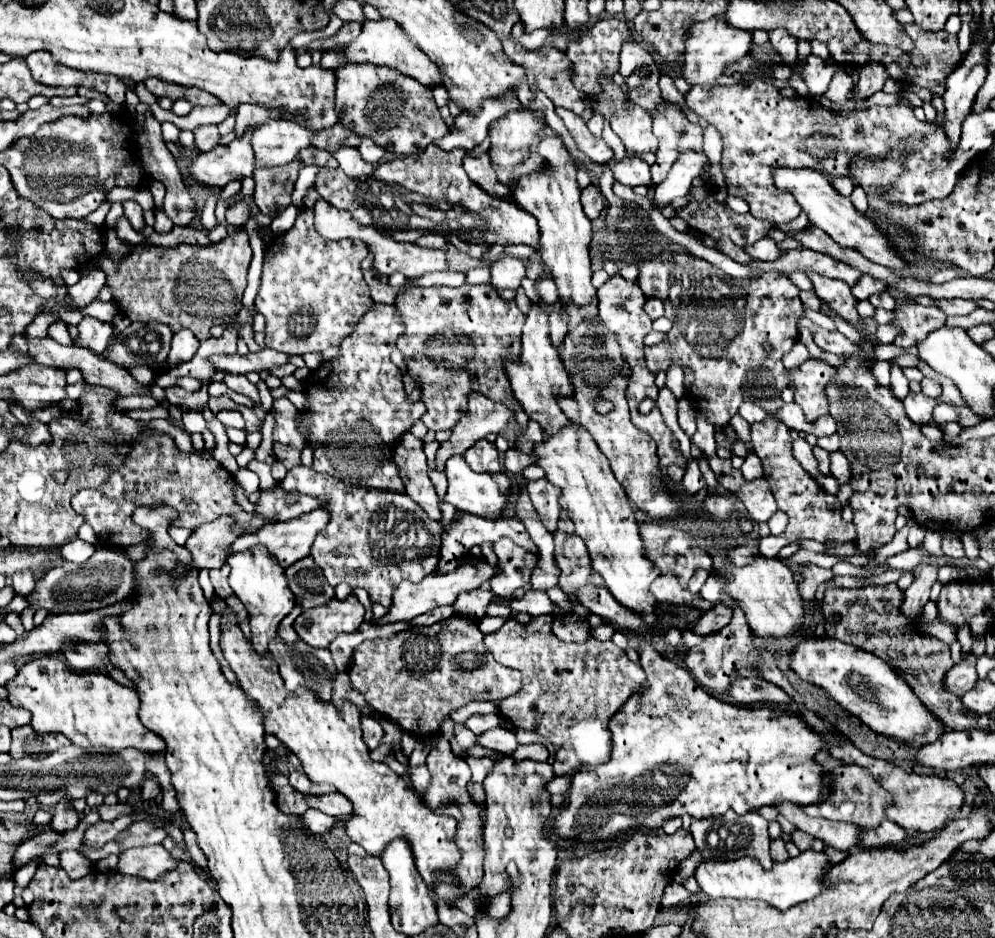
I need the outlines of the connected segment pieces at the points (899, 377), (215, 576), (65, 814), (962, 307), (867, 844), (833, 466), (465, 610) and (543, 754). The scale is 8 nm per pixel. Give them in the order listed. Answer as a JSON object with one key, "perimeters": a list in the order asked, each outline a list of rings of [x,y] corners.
{"perimeters":[[[[892,366],[892,382],[890,382],[890,386],[892,386],[894,394],[896,394],[900,400],[906,398],[906,394],[910,392],[910,390],[908,390],[908,378],[902,374],[902,370],[900,370],[898,366]]],[[[224,564],[222,568],[216,568],[216,570],[210,570],[210,580],[212,580],[212,584],[214,584],[214,590],[216,590],[216,594],[220,596],[220,598],[228,598],[228,596],[232,596],[234,592],[230,590],[230,586],[228,586],[228,575],[230,574],[230,568]]],[[[71,800],[60,801],[51,819],[51,830],[65,832],[77,827],[79,818],[77,812],[71,807]]],[[[934,300],[934,306],[942,308],[946,316],[954,316],[954,314],[970,314],[972,310],[976,310],[976,304],[970,300]]],[[[884,820],[874,830],[862,830],[862,846],[858,846],[858,850],[876,848],[876,846],[906,846],[906,838],[908,832],[902,826]]],[[[840,451],[830,454],[830,472],[838,476],[838,484],[846,484],[852,476],[848,460],[844,460],[844,455]]],[[[480,588],[470,592],[463,592],[452,605],[456,614],[470,619],[480,619],[485,615],[486,607],[497,596],[492,591],[483,591]]],[[[519,744],[513,753],[510,754],[516,760],[532,759],[545,762],[549,757],[549,752],[542,744]]]]}

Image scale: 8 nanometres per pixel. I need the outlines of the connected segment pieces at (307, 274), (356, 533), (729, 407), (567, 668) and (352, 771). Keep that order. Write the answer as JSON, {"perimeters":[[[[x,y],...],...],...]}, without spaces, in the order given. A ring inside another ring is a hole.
{"perimeters":[[[[304,210],[302,214],[298,214],[294,226],[286,234],[272,236],[264,254],[262,282],[256,296],[256,308],[266,318],[266,346],[296,356],[304,356],[308,352],[322,352],[330,346],[338,348],[340,342],[354,330],[354,326],[374,304],[360,268],[366,254],[368,248],[360,240],[324,240],[314,230],[312,210]]],[[[306,466],[292,468],[286,474],[286,478],[280,482],[280,486],[286,492],[300,492],[300,494],[310,494],[314,498],[328,500],[328,506],[324,506],[324,508],[330,510],[332,518],[330,518],[330,524],[314,540],[312,558],[322,568],[330,586],[348,582],[356,588],[364,588],[372,602],[378,602],[388,608],[392,602],[392,592],[402,580],[420,582],[424,576],[432,574],[438,568],[438,550],[440,550],[438,530],[442,530],[442,526],[440,526],[440,522],[432,520],[414,500],[410,500],[410,496],[398,494],[398,492],[388,492],[388,490],[350,486],[338,478],[332,478],[328,474],[318,474]]],[[[664,246],[656,256],[644,254],[644,260],[638,268],[638,284],[648,298],[658,298],[664,302],[666,318],[674,322],[662,344],[644,348],[648,370],[654,374],[668,372],[672,364],[690,368],[694,372],[694,382],[688,386],[688,398],[712,426],[726,426],[726,422],[738,412],[744,400],[755,402],[774,413],[783,406],[783,400],[774,398],[774,394],[780,394],[788,382],[788,370],[782,366],[782,354],[792,350],[792,346],[798,342],[798,320],[804,316],[804,304],[798,298],[800,288],[792,284],[790,278],[776,272],[764,272],[760,278],[732,278],[702,258],[694,258],[690,254],[672,254],[668,246]],[[674,290],[680,290],[678,300],[674,300]],[[764,342],[774,346],[772,356],[766,354]],[[750,354],[756,354],[756,360],[750,360]]],[[[548,614],[532,616],[526,626],[508,620],[500,630],[484,636],[484,646],[494,656],[496,662],[500,662],[502,666],[512,666],[522,674],[522,690],[498,702],[500,716],[512,720],[516,728],[524,728],[544,736],[554,746],[556,760],[552,766],[558,776],[572,774],[574,770],[578,770],[578,766],[604,764],[610,758],[612,738],[606,718],[612,718],[614,712],[618,712],[620,706],[630,698],[630,694],[636,692],[646,682],[644,670],[638,662],[628,660],[626,652],[620,650],[612,640],[600,642],[596,638],[588,638],[586,642],[580,644],[574,642],[566,644],[558,640],[550,630]]],[[[214,596],[212,610],[220,616],[222,654],[238,676],[246,696],[262,710],[264,730],[274,734],[290,752],[298,756],[306,776],[312,782],[334,784],[338,792],[354,804],[354,812],[346,822],[346,834],[352,838],[352,842],[360,844],[368,854],[380,856],[394,838],[408,838],[418,872],[426,884],[432,886],[434,880],[452,880],[446,868],[460,860],[460,850],[454,842],[456,820],[428,810],[402,776],[392,772],[384,762],[374,762],[370,758],[368,746],[362,740],[360,710],[348,700],[344,702],[342,710],[338,710],[332,702],[318,702],[316,694],[306,688],[298,688],[296,692],[286,690],[274,658],[270,658],[270,654],[260,656],[252,648],[238,622],[234,622],[234,614],[230,614],[226,602]]]]}

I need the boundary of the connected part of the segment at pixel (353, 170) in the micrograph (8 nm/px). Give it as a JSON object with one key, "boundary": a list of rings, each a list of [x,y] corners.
{"boundary":[[[342,146],[338,148],[334,154],[332,154],[340,168],[350,176],[350,178],[370,178],[370,174],[374,172],[374,164],[370,162],[364,162],[360,152],[356,148],[350,148],[350,146]]]}

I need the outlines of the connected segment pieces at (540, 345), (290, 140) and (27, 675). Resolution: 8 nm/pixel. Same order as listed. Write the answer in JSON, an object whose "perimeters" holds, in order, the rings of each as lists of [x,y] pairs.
{"perimeters":[[[[534,304],[530,314],[526,316],[524,334],[522,334],[520,362],[506,360],[504,364],[506,364],[506,370],[508,370],[508,378],[512,382],[514,396],[524,406],[526,414],[532,420],[536,420],[544,428],[544,432],[548,436],[556,434],[560,428],[570,424],[570,420],[562,414],[562,410],[558,406],[558,398],[572,396],[574,394],[574,384],[572,384],[570,374],[566,372],[564,364],[558,358],[558,350],[550,344],[550,338],[548,338],[548,314],[546,314],[546,310],[542,306]]],[[[268,120],[252,132],[256,168],[272,168],[292,162],[302,148],[310,146],[312,130],[290,120]]],[[[44,656],[26,662],[8,682],[8,700],[14,706],[32,712],[36,732],[60,732],[76,746],[104,746],[108,750],[136,748],[148,754],[160,754],[166,744],[142,726],[138,718],[138,694],[118,684],[106,674],[76,672],[60,656]]]]}

